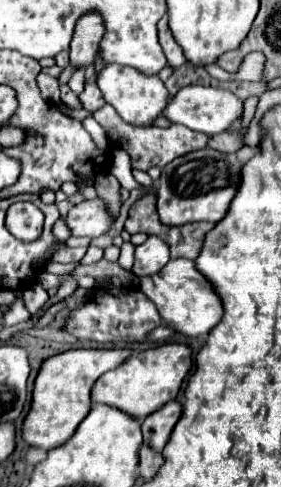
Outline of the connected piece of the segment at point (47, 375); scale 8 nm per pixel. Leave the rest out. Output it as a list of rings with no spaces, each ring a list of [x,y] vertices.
[[[73,349],[45,359],[33,385],[31,409],[21,425],[23,441],[47,451],[65,443],[91,409],[89,393],[97,377],[121,365],[129,355],[129,349]]]

